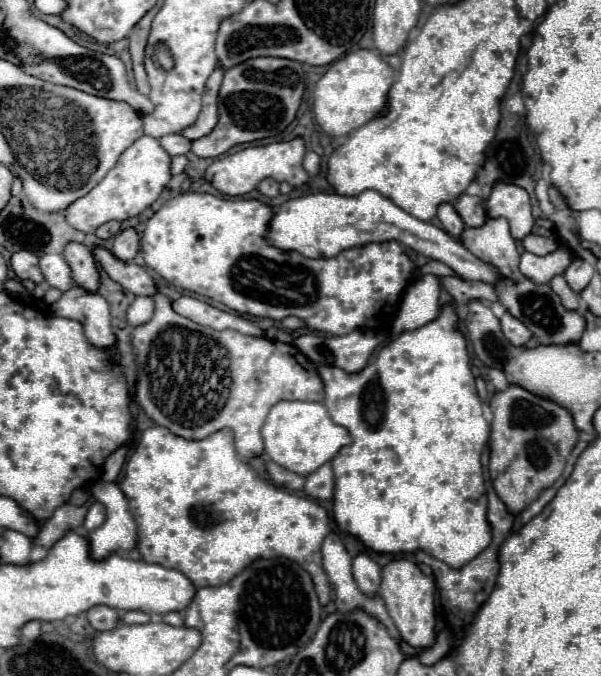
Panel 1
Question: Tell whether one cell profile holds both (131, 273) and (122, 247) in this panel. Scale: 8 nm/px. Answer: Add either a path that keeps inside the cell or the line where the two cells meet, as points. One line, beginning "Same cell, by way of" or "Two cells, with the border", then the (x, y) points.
Two cells, with the border (109, 247), (110, 251), (113, 253), (113, 256), (115, 256), (115, 258), (119, 258), (119, 260), (128, 263), (132, 263), (135, 261)

